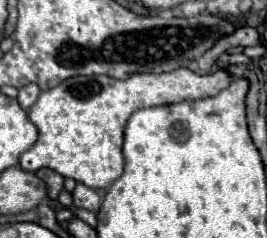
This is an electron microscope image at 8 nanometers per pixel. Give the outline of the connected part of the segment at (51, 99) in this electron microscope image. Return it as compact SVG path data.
M174 69L170 73L136 73L128 79L112 79L108 75L72 77L64 83L42 91L38 101L28 109L28 119L38 129L38 141L20 155L18 163L24 171L52 169L62 177L84 183L90 189L104 189L122 175L122 139L128 117L142 107L196 101L218 95L230 83L226 71L214 75L198 75L190 69Z

